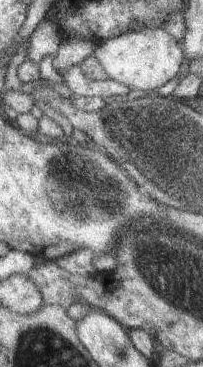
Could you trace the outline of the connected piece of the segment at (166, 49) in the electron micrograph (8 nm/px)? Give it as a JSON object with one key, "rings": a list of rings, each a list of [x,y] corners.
{"rings":[[[158,28],[122,33],[122,36],[118,35],[99,44],[93,55],[110,80],[126,85],[132,90],[154,93],[158,87],[179,75],[185,53],[176,38]]]}

